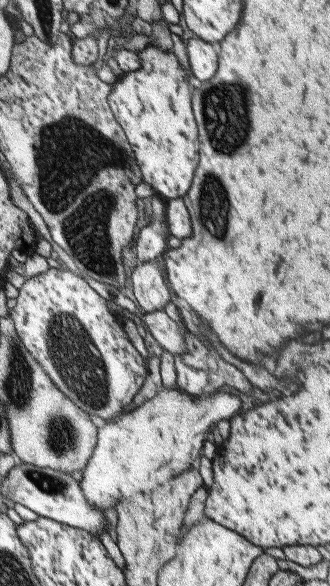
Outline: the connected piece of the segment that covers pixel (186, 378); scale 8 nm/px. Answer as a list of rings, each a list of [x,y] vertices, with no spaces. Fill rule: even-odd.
[[[180,354],[173,355],[177,371],[177,389],[188,395],[209,395],[214,387],[210,385],[208,370],[202,365],[198,369],[184,363]]]

